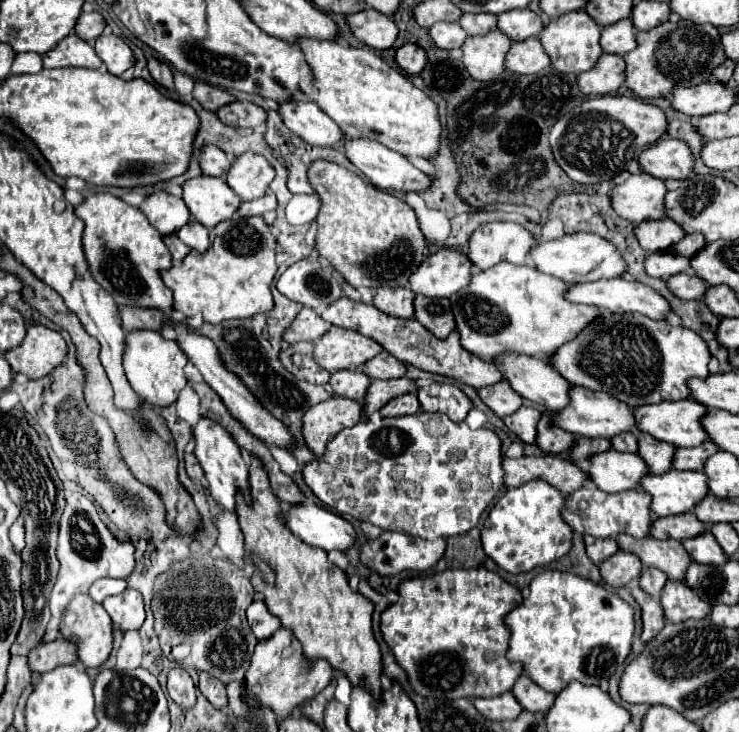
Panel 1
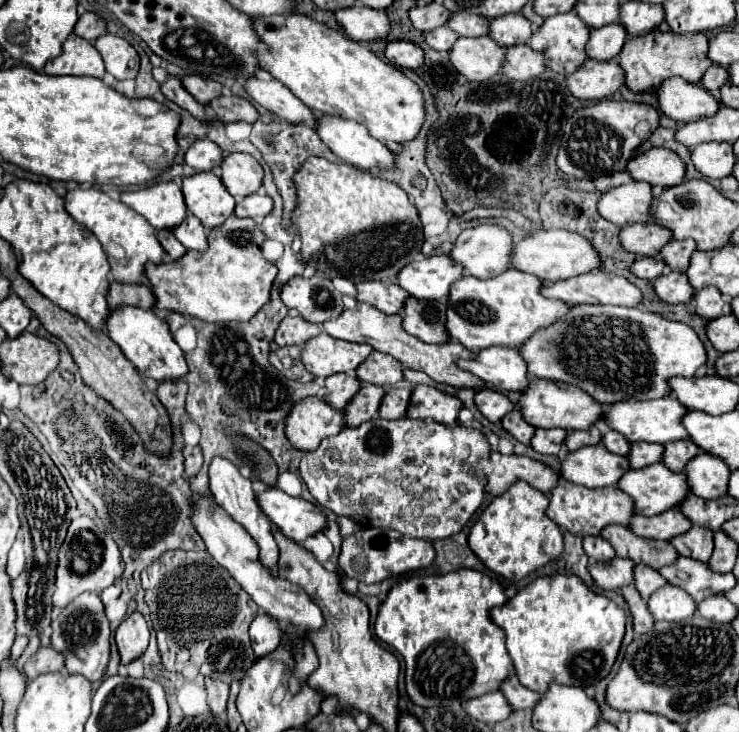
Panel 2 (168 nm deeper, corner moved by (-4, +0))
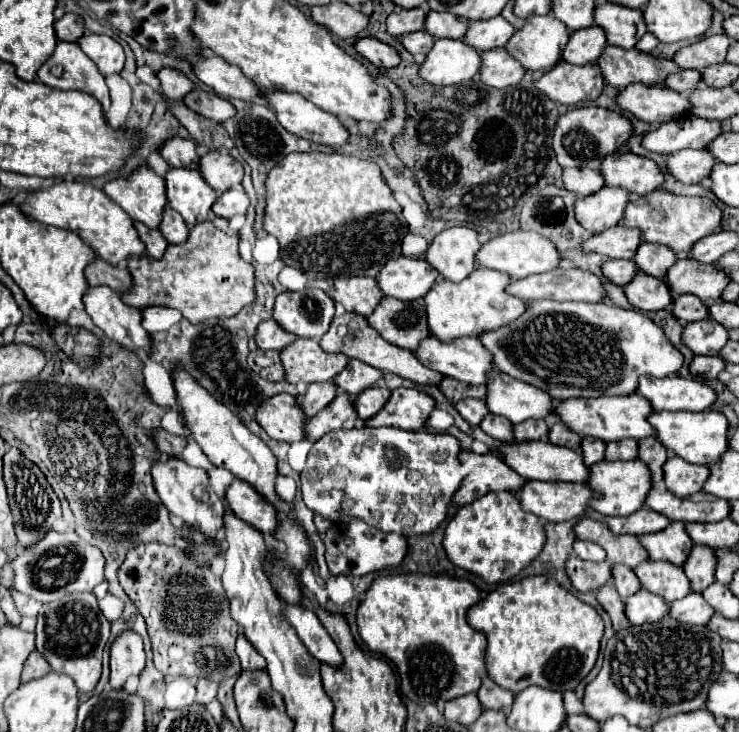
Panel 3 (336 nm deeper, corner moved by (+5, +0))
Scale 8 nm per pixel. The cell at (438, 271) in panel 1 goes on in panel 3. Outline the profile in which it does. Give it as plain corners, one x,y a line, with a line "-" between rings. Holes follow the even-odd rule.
400,256
378,274
378,284
386,296
400,300
418,300
428,294
432,284
438,280
438,270
420,258

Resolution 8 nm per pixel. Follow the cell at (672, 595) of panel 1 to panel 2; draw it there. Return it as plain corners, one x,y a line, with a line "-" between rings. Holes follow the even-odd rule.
665,584
661,586
649,600
647,600
649,612
655,620
683,620
695,614
695,600
685,594
685,590

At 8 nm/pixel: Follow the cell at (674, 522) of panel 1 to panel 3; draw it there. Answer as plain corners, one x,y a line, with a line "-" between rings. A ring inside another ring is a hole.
642,508
636,514
630,514
626,518
606,518
606,524
610,526
610,530
620,528
620,530
612,530
614,534
642,536
642,534
654,534
664,530
670,524
670,520
664,514
658,514
650,508

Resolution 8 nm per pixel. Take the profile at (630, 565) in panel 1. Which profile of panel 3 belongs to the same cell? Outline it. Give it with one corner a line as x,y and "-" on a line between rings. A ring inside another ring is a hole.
572,556
566,564
566,572
572,580
572,586
578,592
590,592
602,588
606,582
612,580
612,566
608,562
586,562

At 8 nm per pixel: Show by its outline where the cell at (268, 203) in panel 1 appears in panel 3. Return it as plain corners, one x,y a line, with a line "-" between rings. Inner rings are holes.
232,188
218,196
218,200
212,206
212,212
220,218
232,218
236,214
246,214
250,206
250,198
242,188

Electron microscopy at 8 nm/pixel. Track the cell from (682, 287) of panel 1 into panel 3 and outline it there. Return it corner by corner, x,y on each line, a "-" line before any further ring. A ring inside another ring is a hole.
638,272
630,284
624,286
628,302
638,310
662,310
672,304
672,292
660,278

